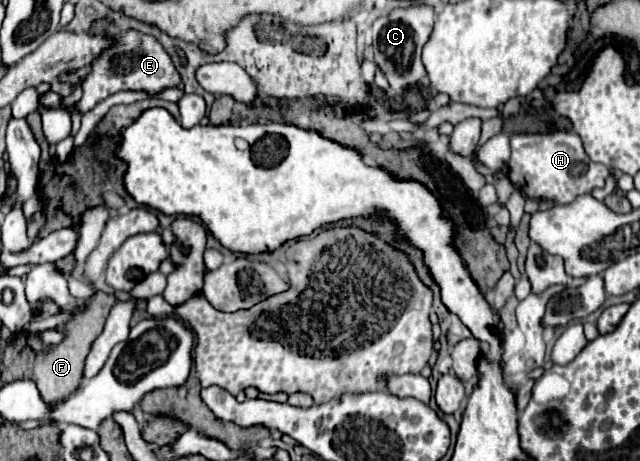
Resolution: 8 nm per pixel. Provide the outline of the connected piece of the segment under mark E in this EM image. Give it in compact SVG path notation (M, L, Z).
M108 18L94 20L88 34L108 34L112 38L112 44L104 48L96 60L92 60L90 74L82 78L82 98L78 102L80 112L92 110L100 100L120 90L144 90L150 96L156 96L162 90L176 88L180 84L180 74L170 54L154 36L142 34L138 30L116 30Z

